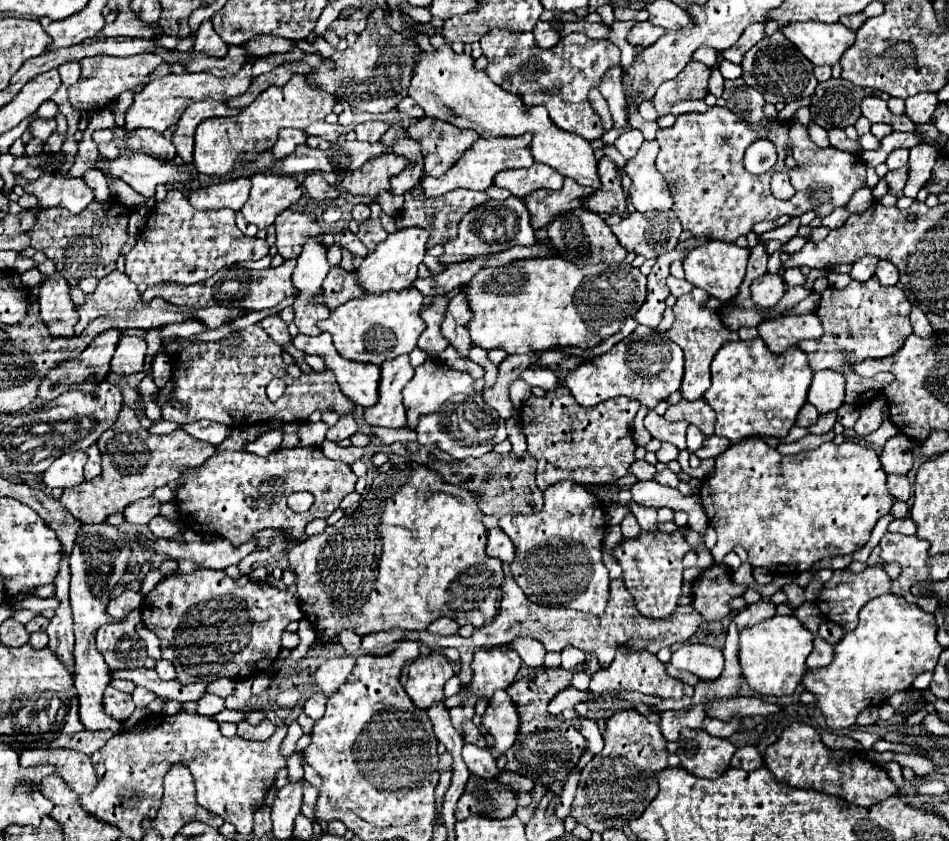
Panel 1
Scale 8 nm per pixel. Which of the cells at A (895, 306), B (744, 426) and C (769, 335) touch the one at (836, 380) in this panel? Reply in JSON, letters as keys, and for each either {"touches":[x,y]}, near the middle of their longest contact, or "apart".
{"A":{"touches":[842,376]},"B":{"touches":[808,387]},"C":"apart"}

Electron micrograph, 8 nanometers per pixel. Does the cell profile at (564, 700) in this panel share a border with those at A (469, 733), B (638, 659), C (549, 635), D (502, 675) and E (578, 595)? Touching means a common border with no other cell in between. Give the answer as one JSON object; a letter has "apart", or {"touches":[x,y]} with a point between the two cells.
{"A":"apart","B":{"touches":[599,693]},"C":"apart","D":"apart","E":"apart"}

